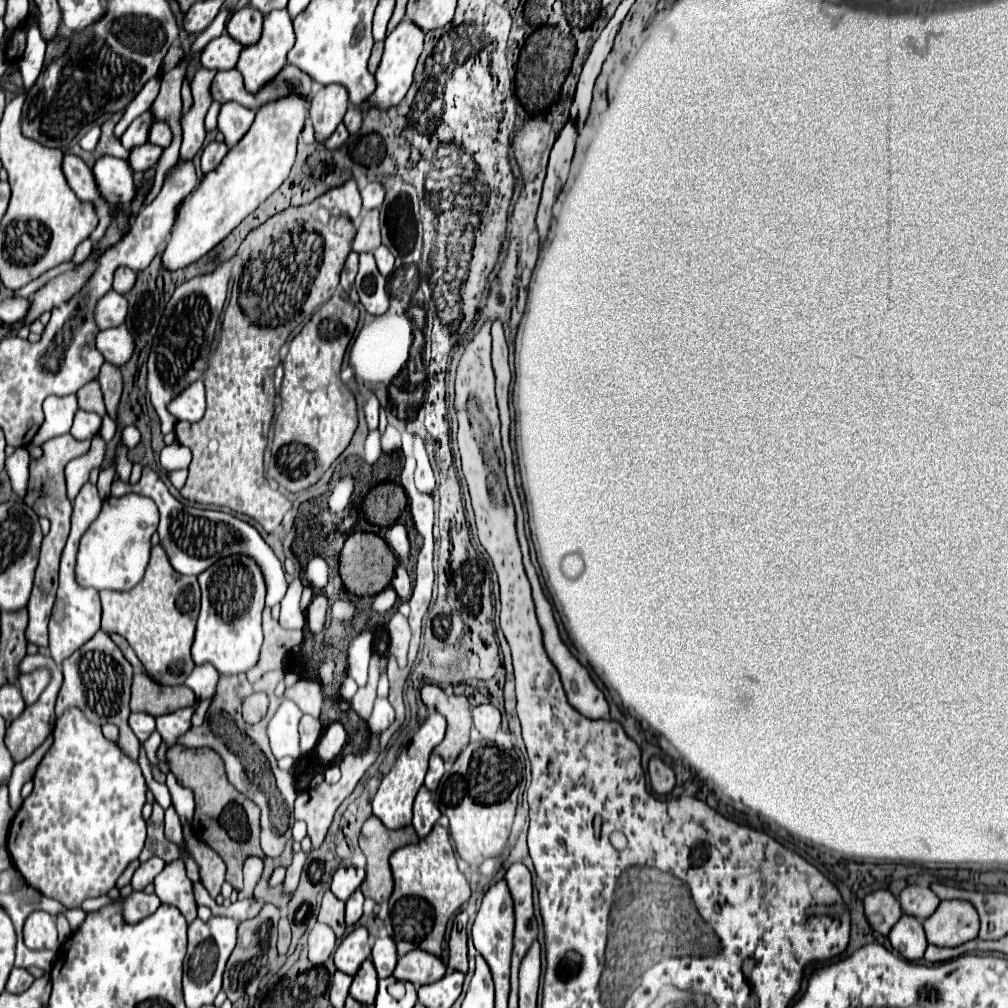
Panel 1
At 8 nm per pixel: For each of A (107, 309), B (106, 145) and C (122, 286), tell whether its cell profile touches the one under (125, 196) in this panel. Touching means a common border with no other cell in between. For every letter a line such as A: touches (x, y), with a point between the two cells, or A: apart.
A: apart
B: touches (108, 155)
C: apart

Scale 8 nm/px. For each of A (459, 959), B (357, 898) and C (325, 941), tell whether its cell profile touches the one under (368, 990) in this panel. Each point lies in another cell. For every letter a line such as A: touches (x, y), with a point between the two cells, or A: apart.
A: apart
B: apart
C: apart

